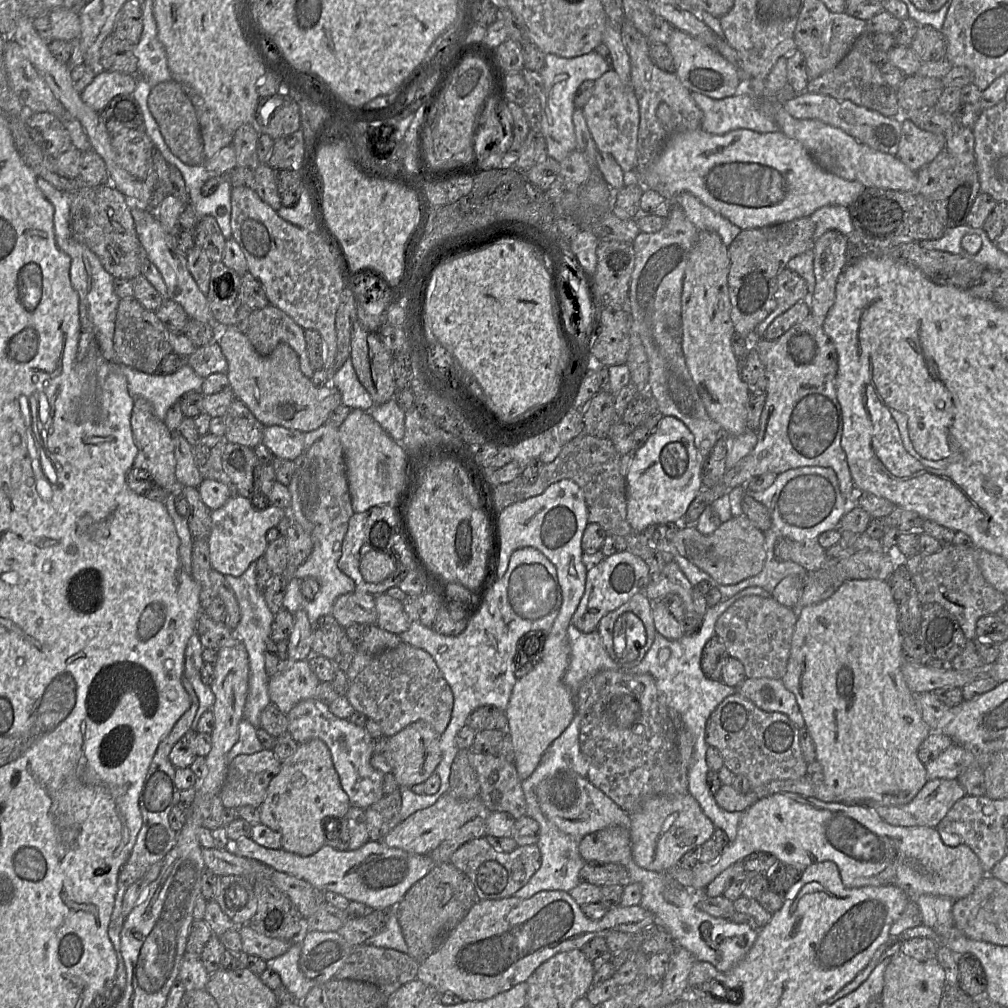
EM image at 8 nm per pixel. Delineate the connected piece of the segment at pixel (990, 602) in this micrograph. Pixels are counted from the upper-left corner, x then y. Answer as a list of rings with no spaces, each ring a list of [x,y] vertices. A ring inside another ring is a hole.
[[[949,545],[933,554],[918,553],[910,558],[901,559],[911,574],[922,604],[938,603],[959,622],[968,640],[976,636],[979,618],[994,615],[1006,606],[1006,595],[996,590],[983,577],[978,565],[979,549]]]

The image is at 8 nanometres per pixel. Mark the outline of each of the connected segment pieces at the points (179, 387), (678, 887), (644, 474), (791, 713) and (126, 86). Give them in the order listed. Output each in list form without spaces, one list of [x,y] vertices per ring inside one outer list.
[[[119,364],[124,373],[128,391],[132,397],[145,399],[160,420],[164,420],[169,408],[190,391],[201,391],[204,378],[189,365],[172,374],[147,374]]]
[[[633,859],[623,865],[628,872],[628,882],[637,882],[642,887],[640,905],[654,915],[654,924],[670,934],[679,947],[687,949],[696,961],[709,962],[719,972],[724,973],[739,963],[753,946],[758,930],[752,929],[746,924],[734,923],[728,919],[717,918],[700,910],[697,907],[697,896],[695,893],[671,878],[667,872],[657,872],[638,866]]]
[[[663,416],[645,444],[632,453],[625,477],[627,520],[632,531],[642,533],[655,524],[683,523],[689,505],[703,488],[705,461],[687,426],[673,416]]]
[[[746,678],[737,693],[752,701],[766,712],[780,712],[789,717],[798,729],[805,726],[796,698],[781,679]]]
[[[99,70],[81,93],[81,98],[89,107],[100,113],[115,96],[132,94],[138,78],[138,75]]]

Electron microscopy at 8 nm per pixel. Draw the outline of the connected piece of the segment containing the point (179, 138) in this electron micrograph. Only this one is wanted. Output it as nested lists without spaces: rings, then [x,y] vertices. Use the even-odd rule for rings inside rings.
[[[173,79],[155,85],[148,97],[148,108],[171,152],[187,165],[204,165],[206,157],[200,126],[195,108],[185,88]]]

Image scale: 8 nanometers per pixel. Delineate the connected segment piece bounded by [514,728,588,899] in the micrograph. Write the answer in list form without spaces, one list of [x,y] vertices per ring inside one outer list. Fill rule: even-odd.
[[[579,728],[574,733],[575,750],[580,758],[581,767],[578,770],[574,768],[572,763],[564,763],[564,765],[559,765],[557,767],[549,767],[551,762],[544,760],[542,766],[527,779],[522,781],[522,789],[526,799],[526,813],[530,815],[531,818],[536,820],[540,827],[539,840],[537,841],[537,846],[541,854],[541,865],[540,868],[534,873],[530,878],[528,883],[521,889],[515,892],[514,896],[520,899],[528,899],[538,892],[544,890],[562,890],[569,892],[571,889],[576,887],[580,882],[580,870],[583,867],[585,860],[581,857],[579,852],[579,843],[582,837],[577,837],[574,835],[566,834],[562,832],[558,827],[551,821],[549,821],[540,809],[537,797],[536,797],[536,787],[545,778],[552,776],[557,771],[562,769],[570,769],[582,777],[587,777],[588,775],[588,762],[585,760],[583,753],[580,750],[579,745]]]

